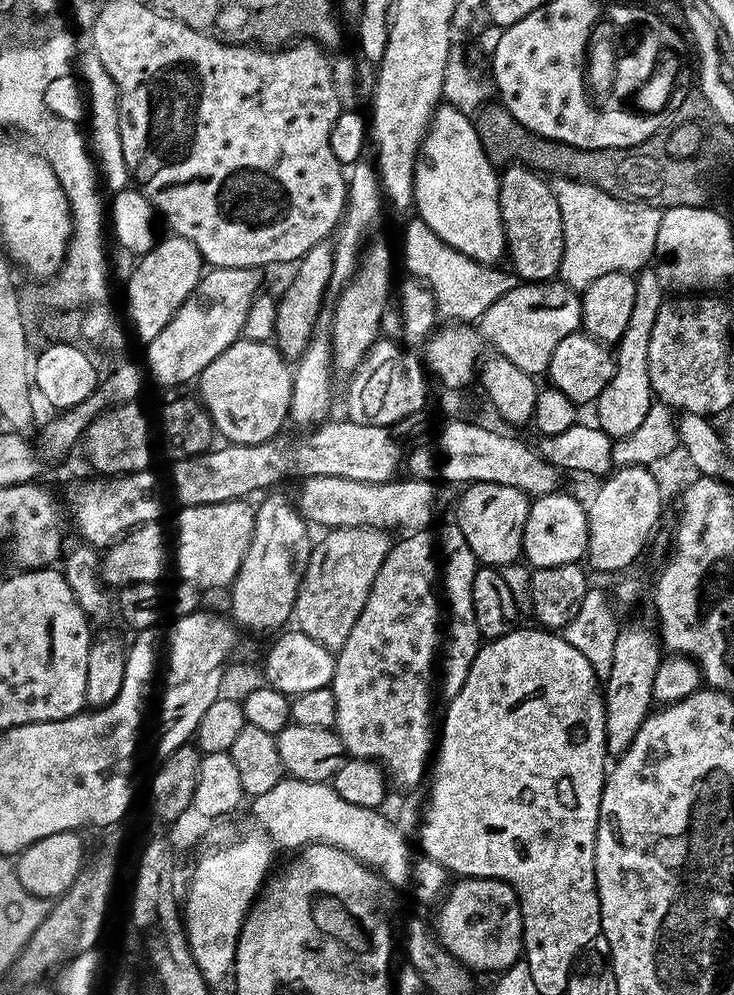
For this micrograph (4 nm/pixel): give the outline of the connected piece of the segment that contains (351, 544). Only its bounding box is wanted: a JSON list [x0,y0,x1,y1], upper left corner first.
[292,528,393,654]

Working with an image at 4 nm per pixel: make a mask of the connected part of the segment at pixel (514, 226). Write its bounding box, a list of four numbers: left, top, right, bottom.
[499,164,564,284]

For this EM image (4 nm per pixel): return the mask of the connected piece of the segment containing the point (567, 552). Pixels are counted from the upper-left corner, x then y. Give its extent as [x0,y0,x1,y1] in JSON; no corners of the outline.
[522,490,588,569]

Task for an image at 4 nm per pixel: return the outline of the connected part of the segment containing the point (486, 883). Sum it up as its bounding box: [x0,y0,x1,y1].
[434,878,524,973]

